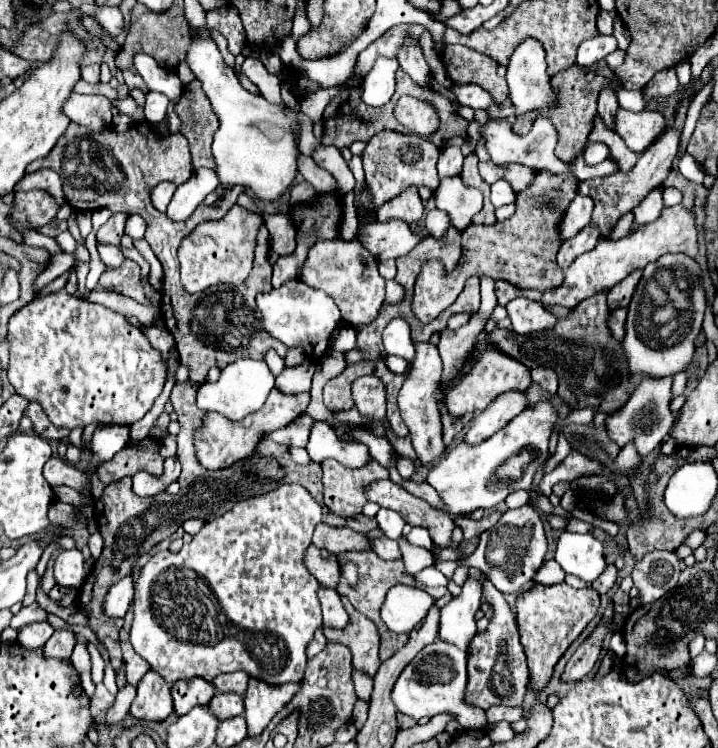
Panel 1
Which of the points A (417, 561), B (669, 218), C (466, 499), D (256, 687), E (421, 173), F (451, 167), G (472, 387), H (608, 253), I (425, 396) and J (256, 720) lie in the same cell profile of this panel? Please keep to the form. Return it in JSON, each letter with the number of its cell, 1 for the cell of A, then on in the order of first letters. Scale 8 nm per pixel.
{"A":1,"B":2,"C":3,"D":4,"E":5,"F":6,"G":7,"H":2,"I":8,"J":4}

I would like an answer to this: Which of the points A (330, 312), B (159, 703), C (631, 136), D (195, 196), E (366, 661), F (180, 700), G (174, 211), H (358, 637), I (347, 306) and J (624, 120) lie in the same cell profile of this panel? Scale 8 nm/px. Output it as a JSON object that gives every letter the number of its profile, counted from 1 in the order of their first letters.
{"A":1,"B":2,"C":3,"D":4,"E":5,"F":6,"G":4,"H":5,"I":7,"J":3}

